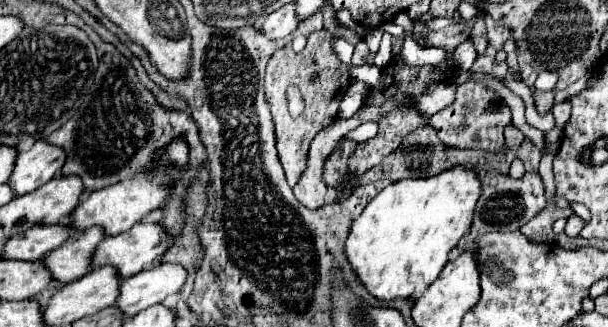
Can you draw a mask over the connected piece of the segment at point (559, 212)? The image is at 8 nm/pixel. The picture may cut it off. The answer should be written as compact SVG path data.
M547 204L547 206L537 214L537 218L529 220L529 222L521 228L521 232L523 232L529 240L535 240L535 242L551 242L551 240L555 238L553 230L551 230L553 222L555 222L557 218L561 218L561 216L571 216L571 214L573 214L571 208L559 208L559 206L555 206L555 204Z

